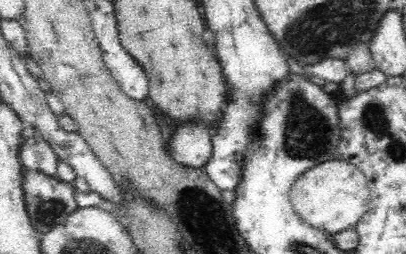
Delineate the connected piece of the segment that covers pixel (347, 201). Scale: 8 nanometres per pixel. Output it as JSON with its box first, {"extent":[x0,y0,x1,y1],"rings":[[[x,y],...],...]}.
{"extent":[290,158,369,236],"rings":[[[333,158],[307,170],[290,190],[290,201],[297,216],[309,226],[333,236],[356,229],[356,224],[367,212],[369,199],[365,174],[355,166]]]}

